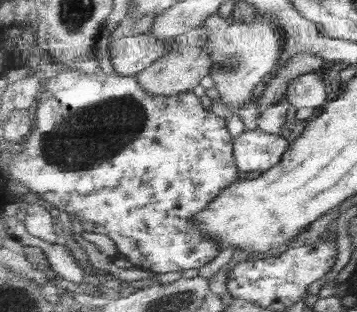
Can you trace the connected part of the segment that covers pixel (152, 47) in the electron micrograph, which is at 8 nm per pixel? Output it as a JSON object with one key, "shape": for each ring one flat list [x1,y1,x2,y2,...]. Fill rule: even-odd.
{"shape":[[148,32,111,41,110,61,114,72,122,76,136,77,152,66,158,58,173,52,174,42,171,39,162,41]]}

